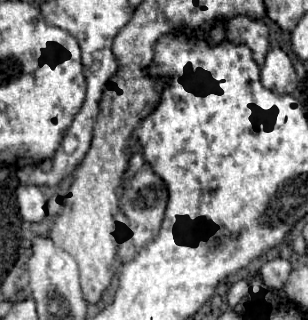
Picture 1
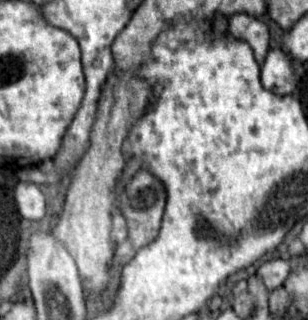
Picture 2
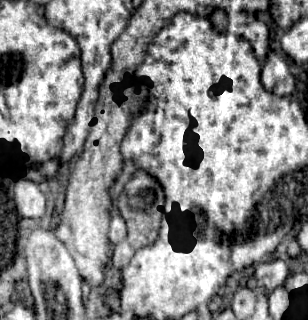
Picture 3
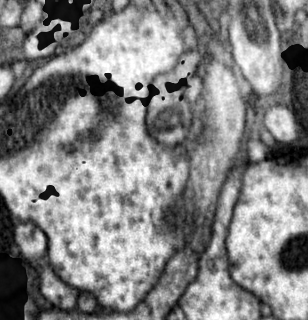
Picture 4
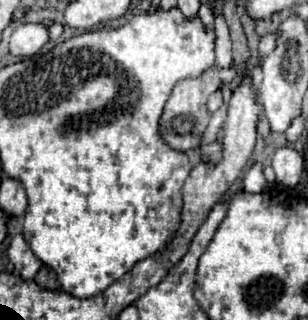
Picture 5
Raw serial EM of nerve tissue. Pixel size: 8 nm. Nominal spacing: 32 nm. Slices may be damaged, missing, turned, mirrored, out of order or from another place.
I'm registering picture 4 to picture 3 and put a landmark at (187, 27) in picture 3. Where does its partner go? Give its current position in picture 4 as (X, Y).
(120, 293)

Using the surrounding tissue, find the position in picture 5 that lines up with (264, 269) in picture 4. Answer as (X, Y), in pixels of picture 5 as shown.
(227, 297)

